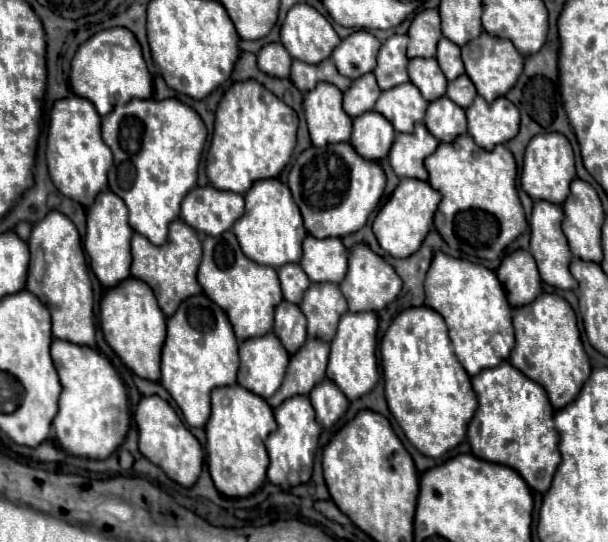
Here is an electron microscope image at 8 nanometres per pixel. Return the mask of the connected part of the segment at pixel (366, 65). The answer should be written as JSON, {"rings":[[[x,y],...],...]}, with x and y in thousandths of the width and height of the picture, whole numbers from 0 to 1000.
{"rings":[[[599,55],[579,59],[549,89],[546,111],[556,122],[556,133],[563,140],[586,148],[595,137],[615,129],[622,89],[625,89],[625,74],[609,59]]]}

